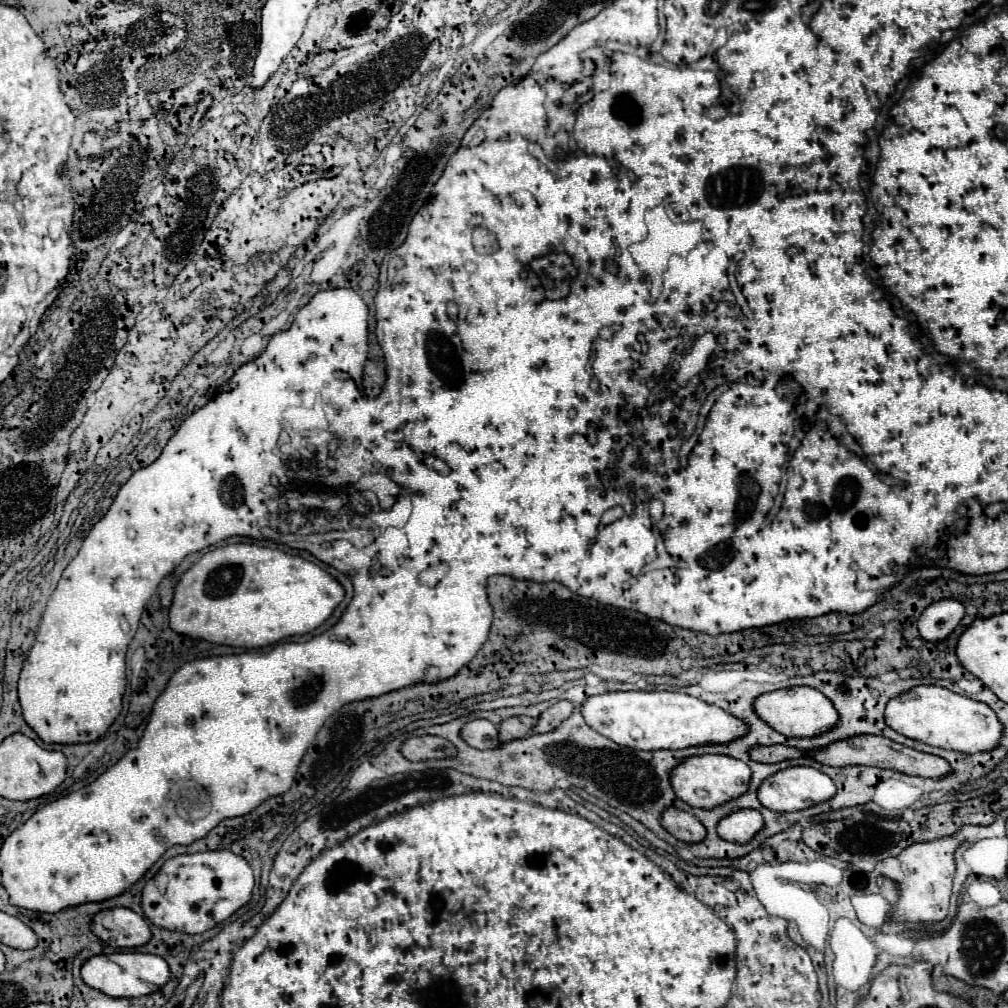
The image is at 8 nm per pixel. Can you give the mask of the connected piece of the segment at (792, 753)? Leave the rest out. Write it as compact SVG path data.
M773 744L773 746L757 746L751 750L751 760L755 762L767 762L767 764L775 764L781 760L789 760L789 758L801 758L803 752L791 746L783 746L783 744Z

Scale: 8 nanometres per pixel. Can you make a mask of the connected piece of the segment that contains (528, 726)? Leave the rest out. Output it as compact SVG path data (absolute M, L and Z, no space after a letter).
M513 716L513 718L503 720L499 724L499 740L501 740L501 744L529 736L535 724L537 724L537 718L529 718L529 716Z

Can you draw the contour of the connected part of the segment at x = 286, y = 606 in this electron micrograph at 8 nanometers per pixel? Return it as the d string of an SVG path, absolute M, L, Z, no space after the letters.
M239 542L208 551L181 576L169 610L169 622L175 632L191 638L237 648L261 648L295 634L307 634L315 630L333 614L343 598L345 588L321 566L301 556L285 554L277 548Z

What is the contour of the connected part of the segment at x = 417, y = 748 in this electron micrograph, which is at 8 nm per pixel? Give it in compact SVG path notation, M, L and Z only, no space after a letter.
M415 736L401 746L401 754L407 760L433 760L433 758L453 758L457 748L439 736Z

